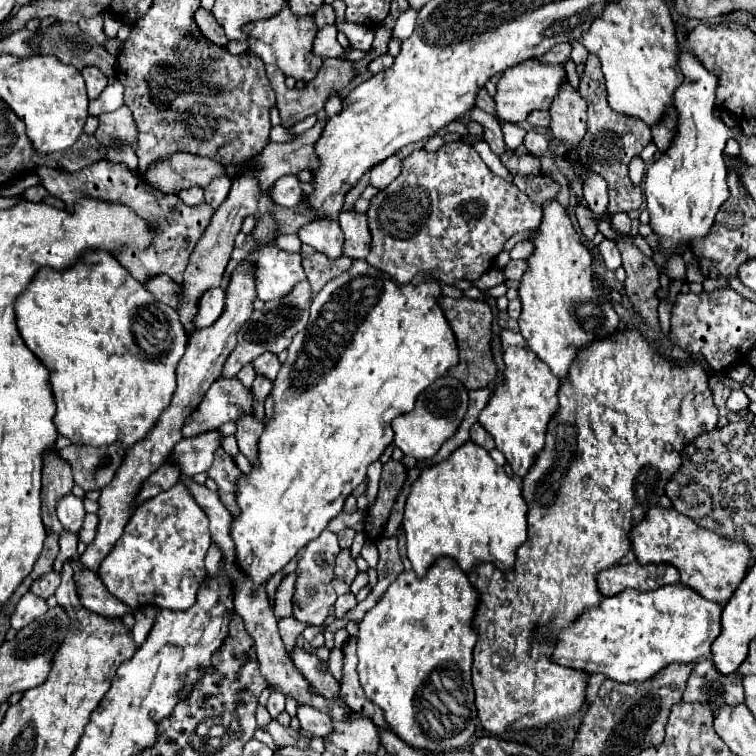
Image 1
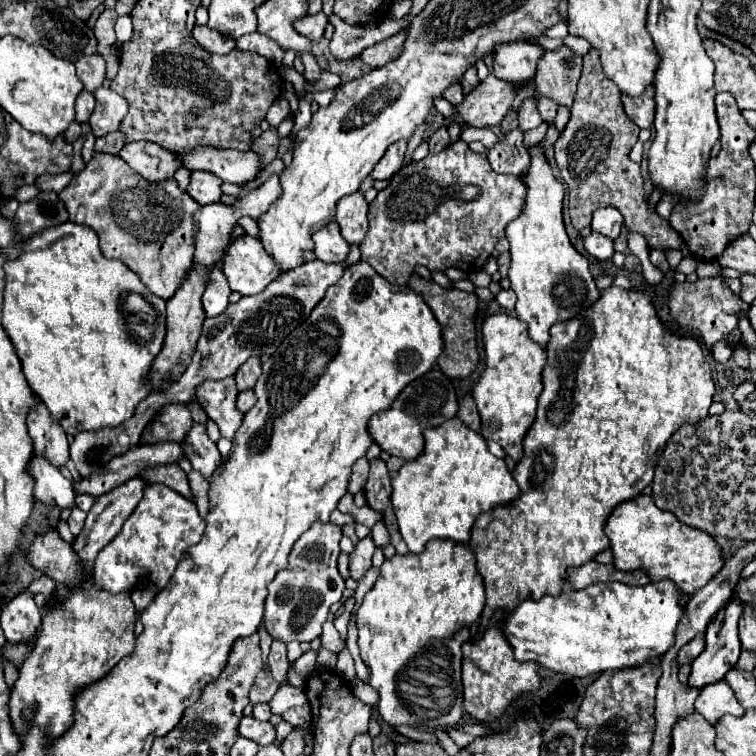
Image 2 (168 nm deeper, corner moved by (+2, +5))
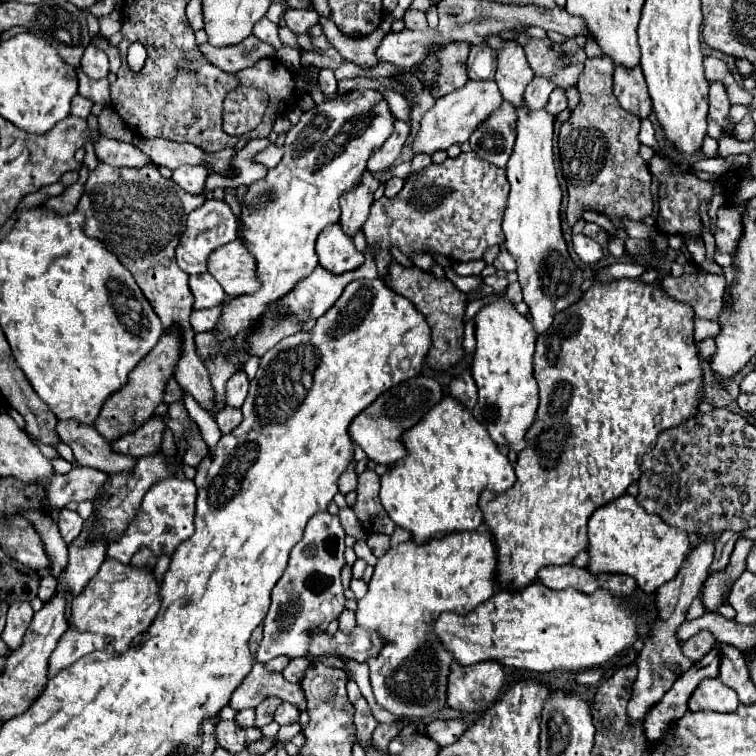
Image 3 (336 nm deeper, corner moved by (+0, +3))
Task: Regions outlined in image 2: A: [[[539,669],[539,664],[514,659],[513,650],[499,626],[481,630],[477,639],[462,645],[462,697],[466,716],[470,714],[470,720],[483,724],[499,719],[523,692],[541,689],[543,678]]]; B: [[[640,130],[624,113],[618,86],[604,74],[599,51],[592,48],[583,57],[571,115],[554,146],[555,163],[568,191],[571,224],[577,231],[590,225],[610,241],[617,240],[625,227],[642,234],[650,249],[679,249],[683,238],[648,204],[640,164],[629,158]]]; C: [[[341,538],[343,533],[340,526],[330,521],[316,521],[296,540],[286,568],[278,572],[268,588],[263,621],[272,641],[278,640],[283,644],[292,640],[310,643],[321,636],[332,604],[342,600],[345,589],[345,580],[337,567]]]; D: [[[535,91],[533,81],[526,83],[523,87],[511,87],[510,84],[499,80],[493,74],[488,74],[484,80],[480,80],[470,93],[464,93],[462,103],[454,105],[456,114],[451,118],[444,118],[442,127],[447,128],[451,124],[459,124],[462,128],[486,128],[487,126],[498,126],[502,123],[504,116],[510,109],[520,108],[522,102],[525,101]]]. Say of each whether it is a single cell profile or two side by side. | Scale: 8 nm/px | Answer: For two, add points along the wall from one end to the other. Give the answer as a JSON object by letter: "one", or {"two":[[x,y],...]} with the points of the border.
{"A":"one","B":{"two":[[589,224],[591,215],[599,207],[610,206],[621,215],[623,226]]},"C":"one","D":"one"}

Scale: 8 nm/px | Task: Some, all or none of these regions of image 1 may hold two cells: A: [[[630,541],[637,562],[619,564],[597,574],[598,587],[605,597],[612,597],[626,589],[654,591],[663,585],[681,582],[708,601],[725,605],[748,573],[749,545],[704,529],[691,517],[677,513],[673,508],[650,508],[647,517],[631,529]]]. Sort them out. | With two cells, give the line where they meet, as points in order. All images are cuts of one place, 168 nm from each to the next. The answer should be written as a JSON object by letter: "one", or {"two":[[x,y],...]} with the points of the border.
{"A":{"two":[[636,562],[667,562],[673,564],[677,568],[680,581]]}}

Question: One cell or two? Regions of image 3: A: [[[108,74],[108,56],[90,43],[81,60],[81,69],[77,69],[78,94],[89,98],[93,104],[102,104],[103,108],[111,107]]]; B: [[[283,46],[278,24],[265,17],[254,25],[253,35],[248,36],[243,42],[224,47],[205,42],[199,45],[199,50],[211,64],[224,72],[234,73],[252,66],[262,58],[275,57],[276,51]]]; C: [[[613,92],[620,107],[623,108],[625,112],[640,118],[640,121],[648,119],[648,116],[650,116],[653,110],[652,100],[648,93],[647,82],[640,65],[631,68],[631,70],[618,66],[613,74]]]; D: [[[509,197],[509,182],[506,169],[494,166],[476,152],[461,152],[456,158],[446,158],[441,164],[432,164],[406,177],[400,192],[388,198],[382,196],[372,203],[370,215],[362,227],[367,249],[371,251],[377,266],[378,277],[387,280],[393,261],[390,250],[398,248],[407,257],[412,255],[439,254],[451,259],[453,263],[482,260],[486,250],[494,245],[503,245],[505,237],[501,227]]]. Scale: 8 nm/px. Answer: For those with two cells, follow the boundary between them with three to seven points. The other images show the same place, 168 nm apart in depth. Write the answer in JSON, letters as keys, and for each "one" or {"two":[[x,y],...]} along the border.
{"A":{"two":[[80,69],[94,79],[105,78]]},"B":{"two":[[252,35],[268,41],[276,50]]},"C":"one","D":"one"}

